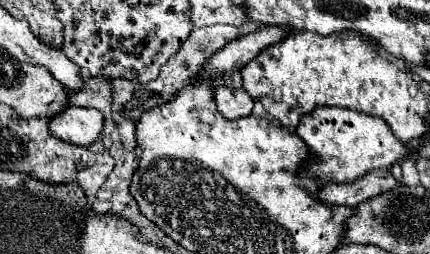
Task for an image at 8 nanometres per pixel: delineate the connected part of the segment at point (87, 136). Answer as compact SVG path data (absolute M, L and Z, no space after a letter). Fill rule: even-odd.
M70 105L58 115L50 117L48 131L62 141L86 147L102 131L102 113L96 109L84 109L84 107Z

